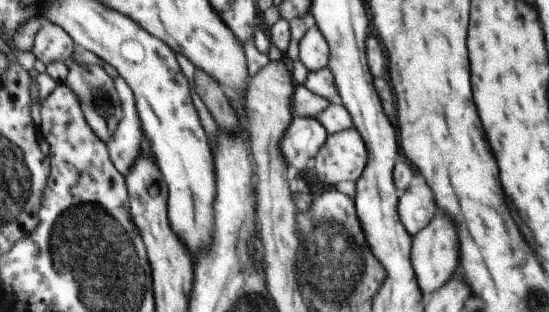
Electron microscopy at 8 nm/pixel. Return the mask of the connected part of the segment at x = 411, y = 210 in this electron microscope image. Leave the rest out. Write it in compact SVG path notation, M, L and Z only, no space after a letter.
M420 177L412 179L408 189L401 192L399 197L400 221L408 233L414 235L434 217L434 213L436 205L432 199L432 191Z

